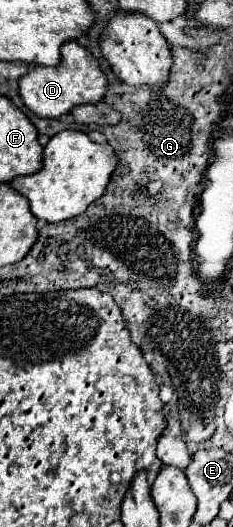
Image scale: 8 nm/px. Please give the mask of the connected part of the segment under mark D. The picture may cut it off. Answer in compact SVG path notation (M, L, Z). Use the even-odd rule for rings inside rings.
M66 42L62 46L62 64L56 68L32 66L30 72L20 80L22 102L40 118L60 118L80 104L100 104L108 90L108 78L100 70L100 62L90 50L82 48L78 42Z

